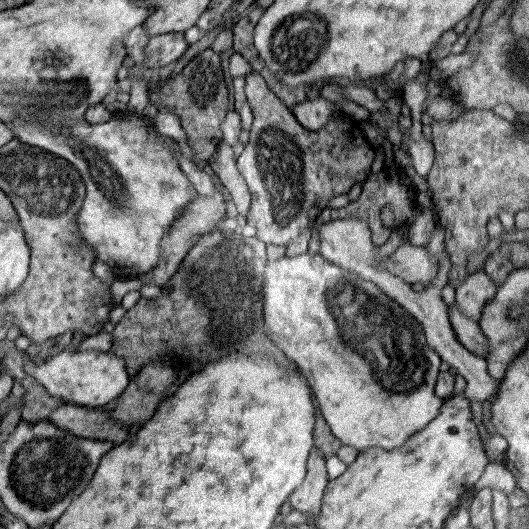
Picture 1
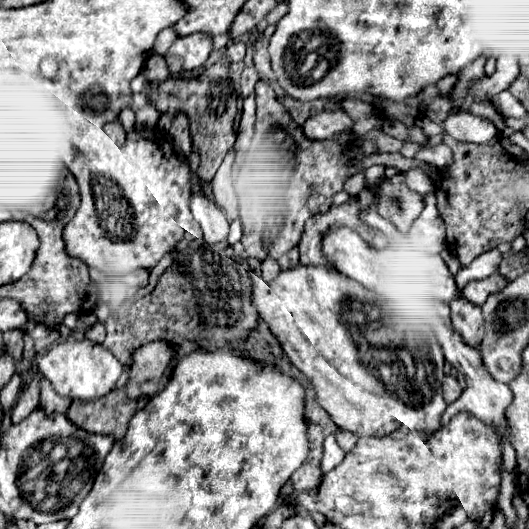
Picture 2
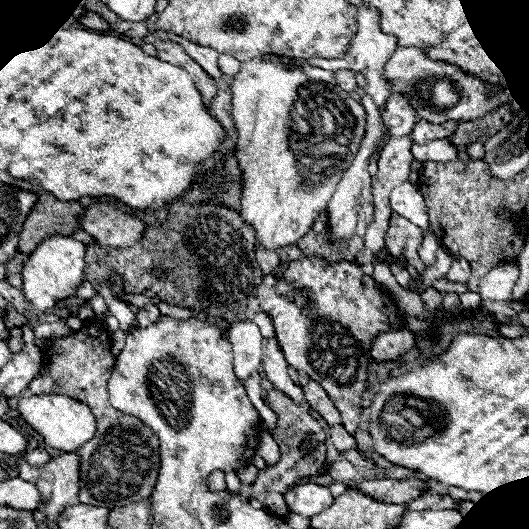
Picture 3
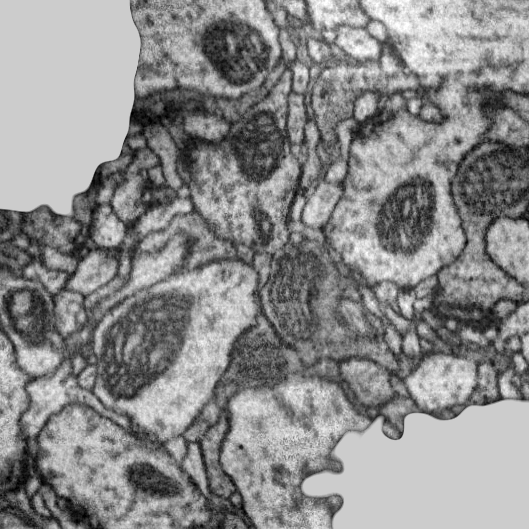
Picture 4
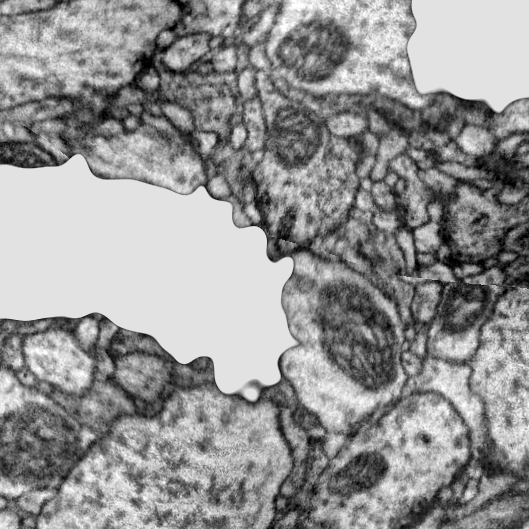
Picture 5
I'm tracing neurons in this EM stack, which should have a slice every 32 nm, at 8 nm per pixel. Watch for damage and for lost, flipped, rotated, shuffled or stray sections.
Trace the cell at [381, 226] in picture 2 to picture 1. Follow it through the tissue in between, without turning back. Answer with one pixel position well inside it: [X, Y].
[411, 265]

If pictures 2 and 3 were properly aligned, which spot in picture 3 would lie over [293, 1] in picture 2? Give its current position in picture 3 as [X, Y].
[430, 471]

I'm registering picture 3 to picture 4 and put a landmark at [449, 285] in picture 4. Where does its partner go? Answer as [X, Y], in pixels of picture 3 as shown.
[100, 356]

